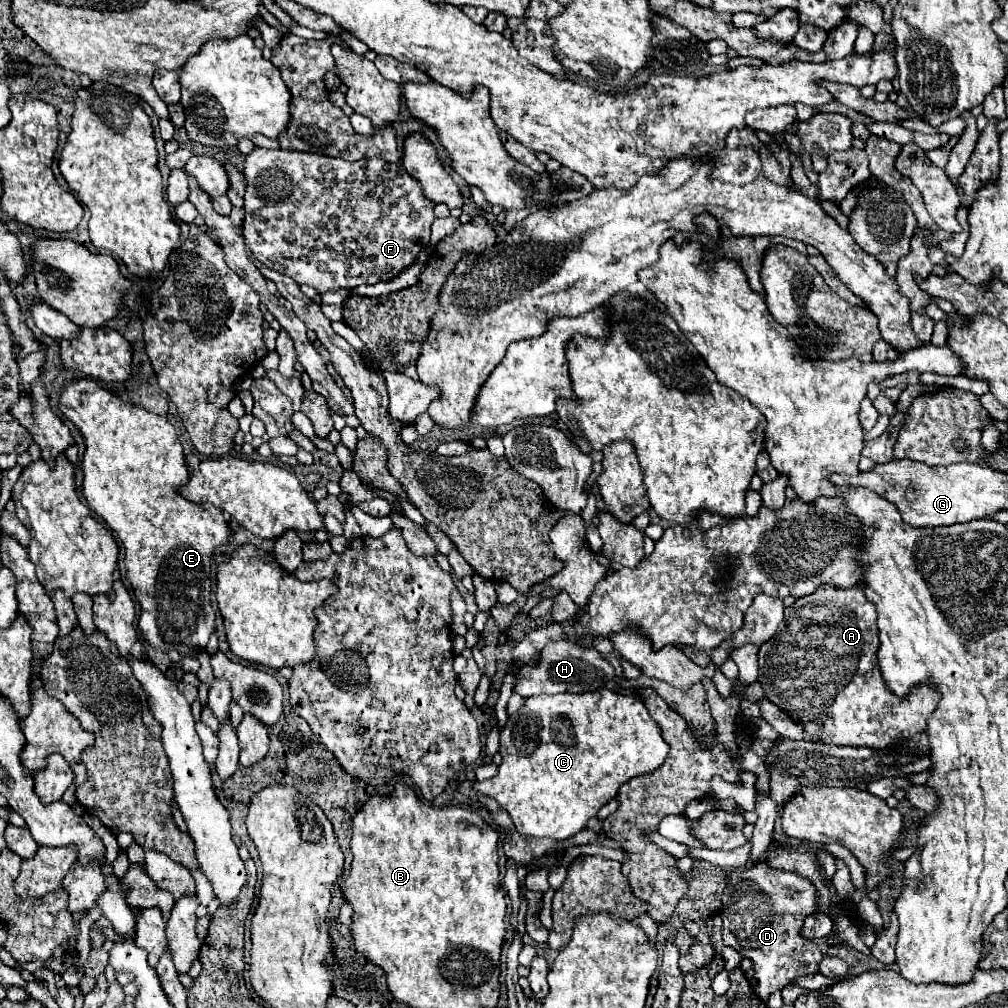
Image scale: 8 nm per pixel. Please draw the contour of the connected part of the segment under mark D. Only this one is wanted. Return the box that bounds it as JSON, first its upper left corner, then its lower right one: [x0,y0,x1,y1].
[720,859,822,1001]

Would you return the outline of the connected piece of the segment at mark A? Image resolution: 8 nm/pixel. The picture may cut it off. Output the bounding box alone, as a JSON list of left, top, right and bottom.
[758,585,940,749]

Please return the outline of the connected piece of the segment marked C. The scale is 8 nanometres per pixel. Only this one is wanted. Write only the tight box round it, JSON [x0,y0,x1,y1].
[474,689,668,839]

